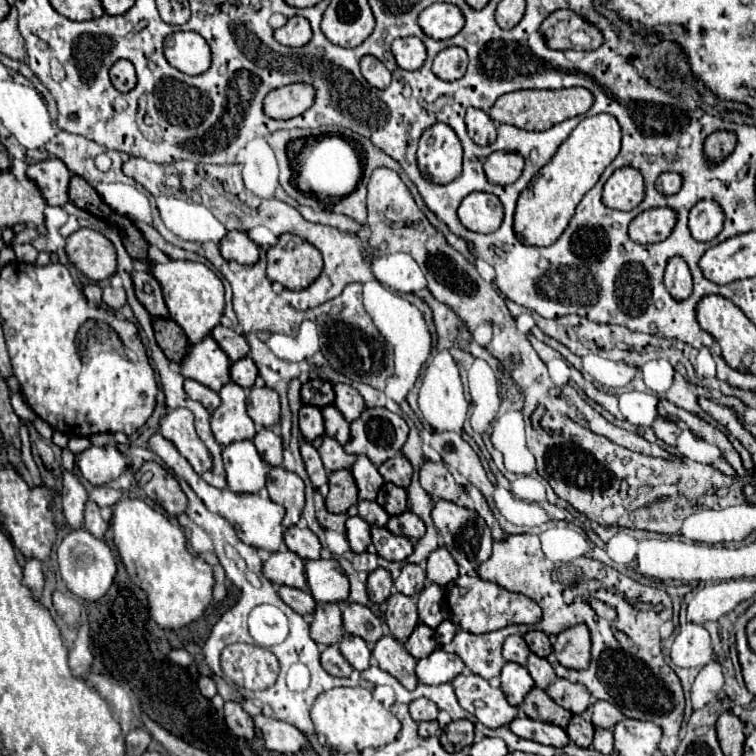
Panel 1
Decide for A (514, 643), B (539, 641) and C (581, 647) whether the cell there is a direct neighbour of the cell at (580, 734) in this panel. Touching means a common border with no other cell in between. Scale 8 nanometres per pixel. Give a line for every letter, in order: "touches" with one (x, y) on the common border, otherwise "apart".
A: apart
B: apart
C: apart

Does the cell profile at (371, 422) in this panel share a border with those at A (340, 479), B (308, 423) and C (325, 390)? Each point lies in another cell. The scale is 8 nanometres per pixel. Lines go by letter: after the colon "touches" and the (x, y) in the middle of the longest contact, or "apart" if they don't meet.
A: apart
B: apart
C: apart

